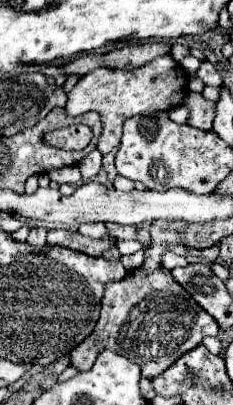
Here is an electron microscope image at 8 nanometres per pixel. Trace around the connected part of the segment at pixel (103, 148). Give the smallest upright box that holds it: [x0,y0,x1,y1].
[65,56,188,154]

